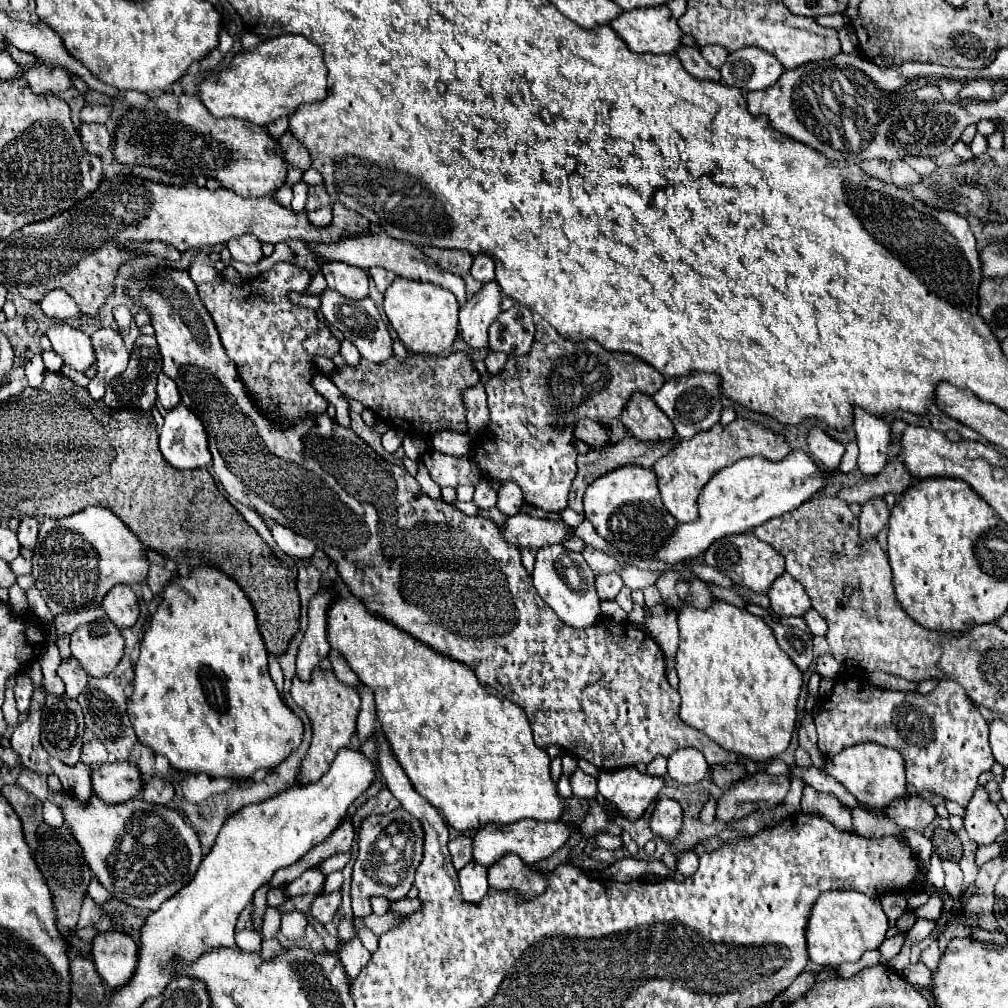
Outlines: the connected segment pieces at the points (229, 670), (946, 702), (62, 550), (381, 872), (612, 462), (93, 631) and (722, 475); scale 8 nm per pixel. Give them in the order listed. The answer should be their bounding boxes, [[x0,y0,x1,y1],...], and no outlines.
[[126,564,302,778],[814,680,994,808],[32,506,148,614],[352,808,422,916],[568,436,676,514],[70,618,124,678],[652,452,826,564]]

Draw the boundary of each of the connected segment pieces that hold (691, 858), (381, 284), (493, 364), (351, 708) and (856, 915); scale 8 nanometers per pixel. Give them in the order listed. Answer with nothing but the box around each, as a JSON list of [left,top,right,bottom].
[[678,852,698,876],[368,268,394,294],[486,352,508,374],[290,670,360,784],[806,890,888,966]]

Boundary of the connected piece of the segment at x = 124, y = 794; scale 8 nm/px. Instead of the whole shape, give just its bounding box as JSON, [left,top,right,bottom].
[92,760,144,804]

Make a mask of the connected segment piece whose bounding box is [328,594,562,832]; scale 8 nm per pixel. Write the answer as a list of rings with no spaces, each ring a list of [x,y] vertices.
[[[340,594],[330,604],[330,608],[328,608],[328,642],[330,642],[332,650],[342,654],[346,664],[356,672],[358,680],[372,690],[374,700],[376,700],[376,716],[380,722],[380,730],[392,748],[394,758],[398,760],[398,764],[402,766],[406,776],[410,778],[414,790],[422,798],[426,798],[434,808],[438,808],[452,828],[462,832],[462,830],[478,830],[480,826],[484,826],[488,822],[510,824],[510,822],[518,822],[522,818],[534,818],[534,820],[558,820],[560,818],[562,804],[558,802],[558,788],[550,780],[550,758],[548,758],[546,750],[540,750],[534,744],[532,730],[528,726],[528,718],[526,718],[524,710],[512,702],[504,702],[502,698],[496,698],[494,694],[490,694],[478,682],[478,678],[470,666],[464,666],[458,660],[450,660],[450,658],[446,658],[446,654],[438,654],[434,648],[426,646],[424,642],[418,642],[416,638],[410,638],[410,634],[406,634],[404,630],[398,630],[398,626],[394,626],[392,622],[382,620],[382,616],[368,612],[364,602],[360,602],[360,598],[356,598],[354,594]]]

